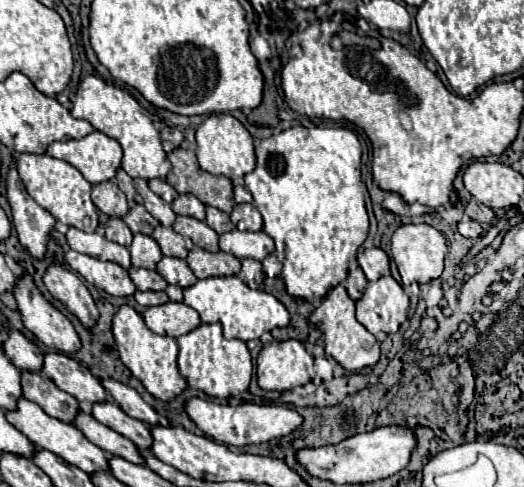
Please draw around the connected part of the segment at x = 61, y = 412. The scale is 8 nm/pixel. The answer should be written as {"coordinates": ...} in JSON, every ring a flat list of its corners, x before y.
{"coordinates":[[31,371,21,373,21,385,23,385,23,397,37,403,49,417,55,417,63,423,73,425,77,413,81,411,79,401,71,399,65,391,59,391,51,379,47,379,43,373,35,375]]}

